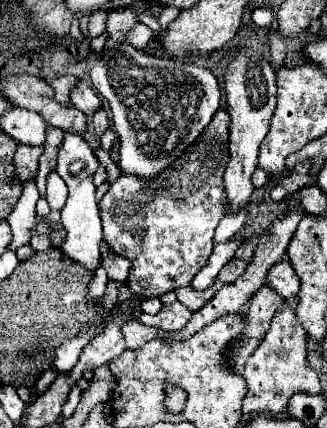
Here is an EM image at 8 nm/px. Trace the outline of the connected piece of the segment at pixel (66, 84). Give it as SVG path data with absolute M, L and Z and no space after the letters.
M62 75L62 77L56 77L54 81L50 81L50 85L56 89L56 99L60 103L70 101L70 93L76 87L76 83L78 83L78 77L74 77L74 75Z

